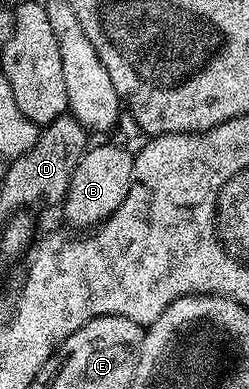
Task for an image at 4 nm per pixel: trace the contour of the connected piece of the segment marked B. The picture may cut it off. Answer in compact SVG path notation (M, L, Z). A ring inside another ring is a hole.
M95 145L86 148L85 154L81 156L71 175L69 190L65 192L63 210L65 209L65 221L69 225L89 225L85 227L100 225L117 210L119 203L123 203L123 199L127 199L127 191L131 187L134 154L128 153L121 145Z

